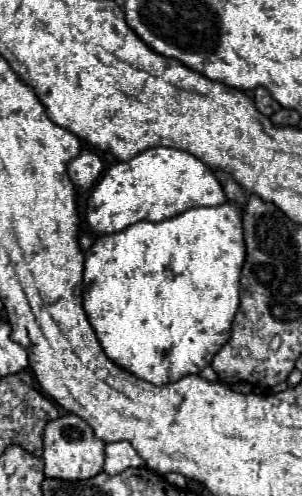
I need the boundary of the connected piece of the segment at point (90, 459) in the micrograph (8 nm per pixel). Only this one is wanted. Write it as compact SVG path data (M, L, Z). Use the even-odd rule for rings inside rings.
M65 414L57 420L51 420L43 430L43 462L47 478L61 480L87 480L97 476L103 470L105 460L105 442L93 436L93 430L85 420L75 414Z

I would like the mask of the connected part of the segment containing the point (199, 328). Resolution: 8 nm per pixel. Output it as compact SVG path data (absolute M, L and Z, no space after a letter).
M225 202L215 208L191 208L179 216L173 216L163 222L137 222L123 232L97 236L89 252L85 252L85 270L83 270L83 310L93 326L105 354L123 370L131 372L137 378L143 378L155 386L165 386L177 382L189 374L199 374L203 368L211 366L213 356L221 350L221 346L231 336L233 316L239 308L239 274L245 262L245 242L241 240L241 212L243 208L231 202Z

